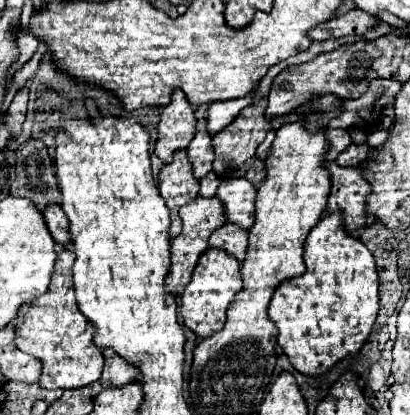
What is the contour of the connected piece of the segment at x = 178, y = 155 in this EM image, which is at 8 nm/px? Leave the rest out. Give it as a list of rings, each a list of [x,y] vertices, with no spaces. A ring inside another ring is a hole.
[[[176,151],[172,163],[166,163],[160,169],[158,189],[170,209],[170,239],[174,239],[182,231],[178,209],[198,197],[198,181],[192,177],[192,165],[188,165],[186,151]]]

